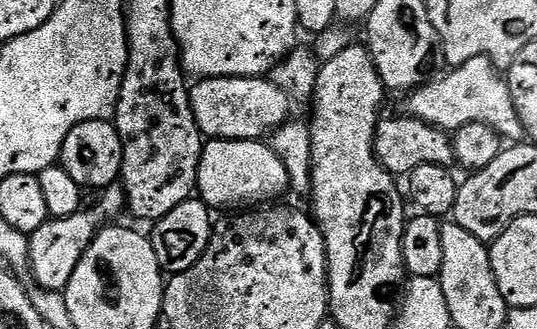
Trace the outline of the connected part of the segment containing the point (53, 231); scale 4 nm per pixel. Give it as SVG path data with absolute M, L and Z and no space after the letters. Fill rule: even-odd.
M112 184L102 191L96 206L88 205L78 210L73 216L64 218L51 218L37 232L29 236L31 251L27 257L29 270L35 273L34 285L40 290L57 290L63 292L77 268L83 253L90 248L99 231L108 225L109 220L115 220L119 213L124 213L127 205L127 193L122 185ZM91 206L91 207L90 207ZM111 218L111 219L107 219Z

